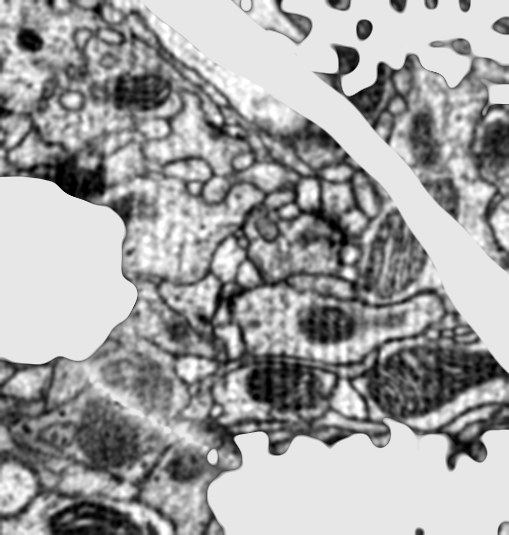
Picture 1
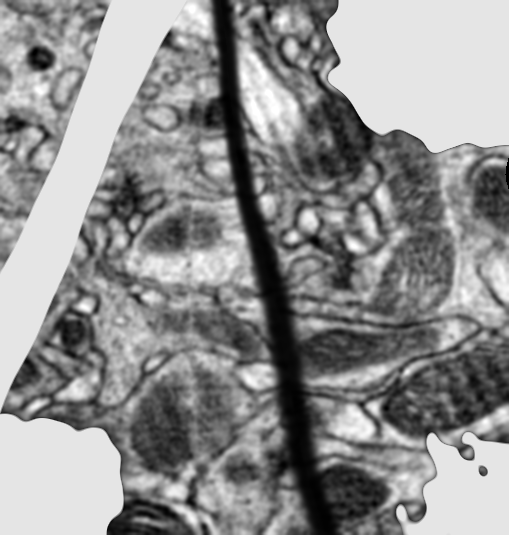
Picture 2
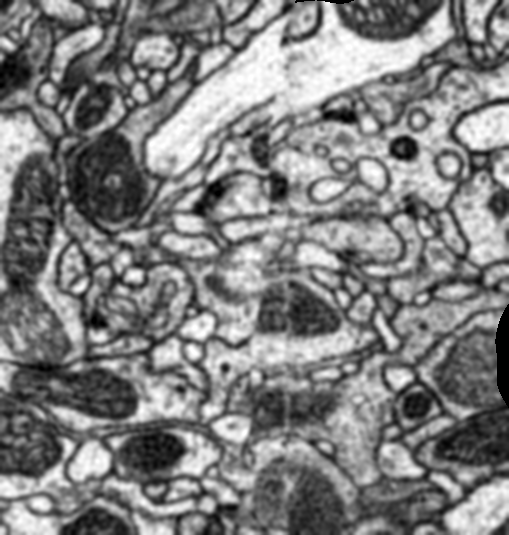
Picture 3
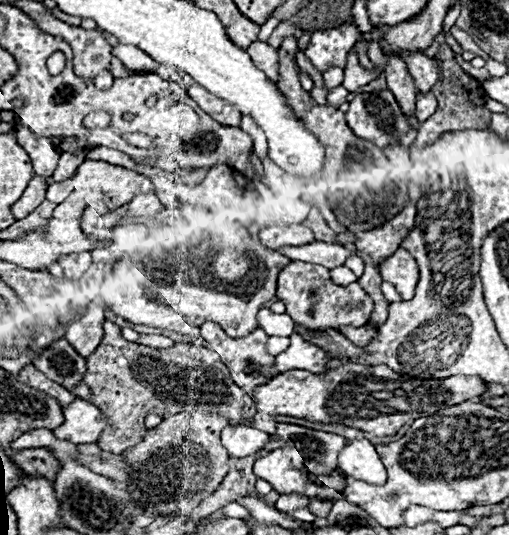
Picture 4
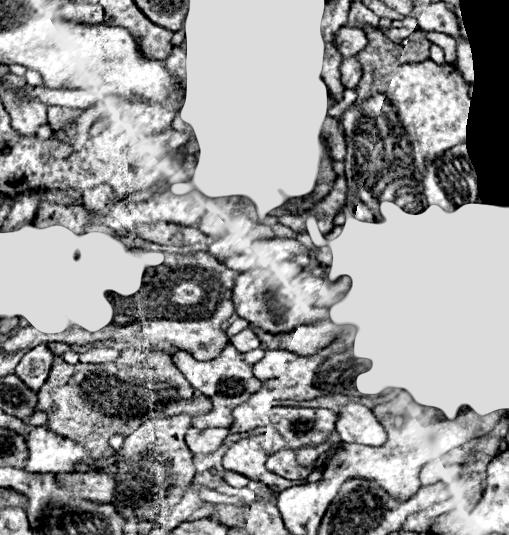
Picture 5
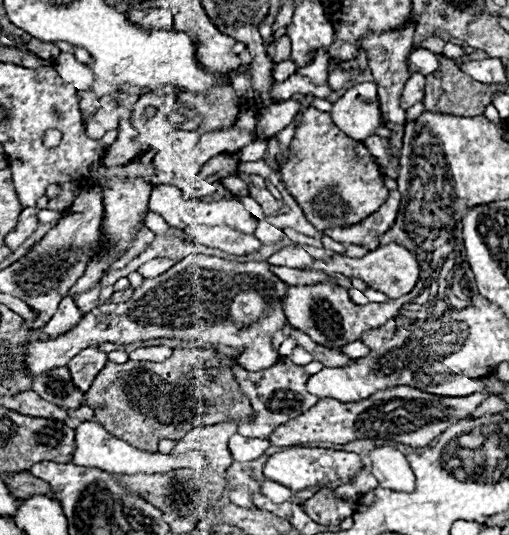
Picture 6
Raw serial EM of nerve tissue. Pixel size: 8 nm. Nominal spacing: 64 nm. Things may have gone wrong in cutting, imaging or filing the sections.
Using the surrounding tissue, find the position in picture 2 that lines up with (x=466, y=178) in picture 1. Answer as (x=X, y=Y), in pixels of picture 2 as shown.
(x=464, y=226)

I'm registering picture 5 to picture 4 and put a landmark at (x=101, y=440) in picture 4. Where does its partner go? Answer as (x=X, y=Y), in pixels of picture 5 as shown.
(x=70, y=466)

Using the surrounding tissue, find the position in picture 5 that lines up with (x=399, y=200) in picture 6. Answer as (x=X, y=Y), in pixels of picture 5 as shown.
(x=345, y=180)

